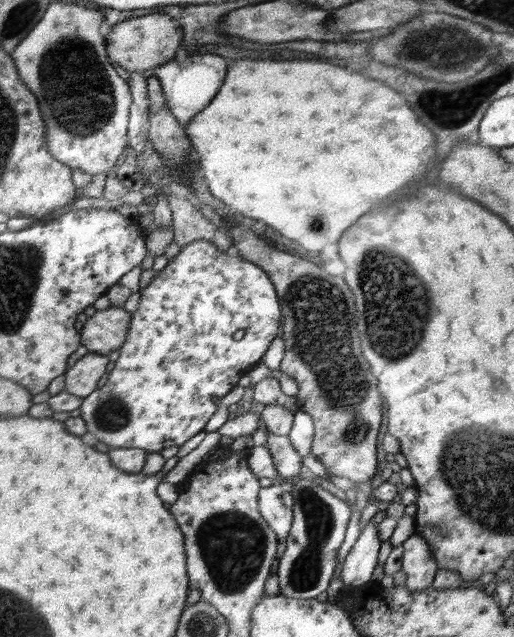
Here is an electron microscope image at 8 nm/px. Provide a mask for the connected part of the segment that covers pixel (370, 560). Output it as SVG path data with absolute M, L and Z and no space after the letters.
M369 520L351 547L340 576L345 587L360 587L371 580L382 544L377 527L377 523Z

